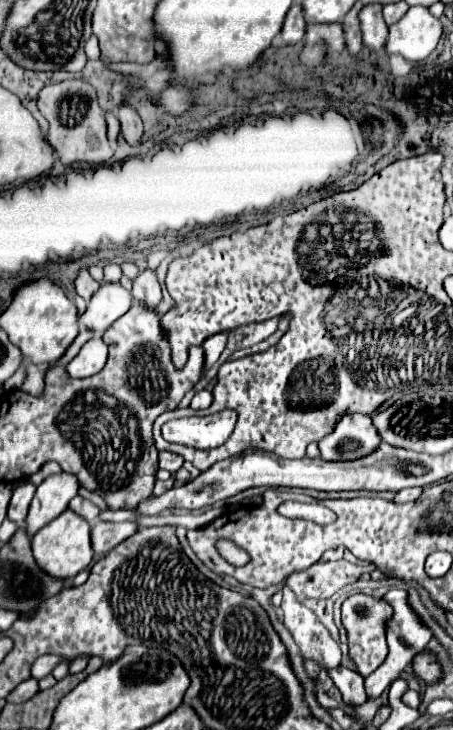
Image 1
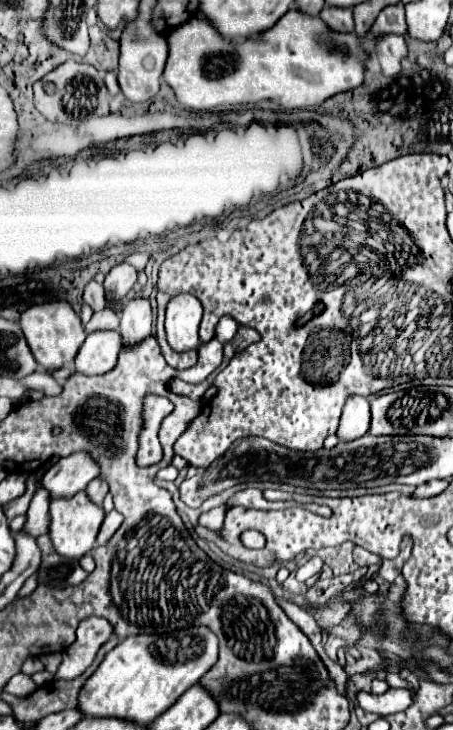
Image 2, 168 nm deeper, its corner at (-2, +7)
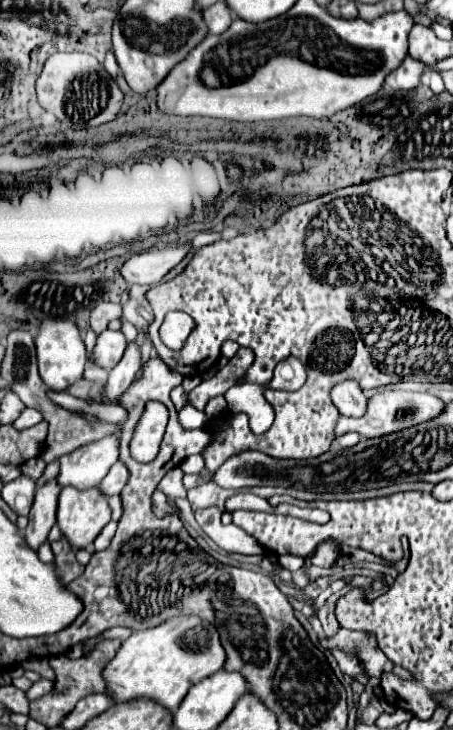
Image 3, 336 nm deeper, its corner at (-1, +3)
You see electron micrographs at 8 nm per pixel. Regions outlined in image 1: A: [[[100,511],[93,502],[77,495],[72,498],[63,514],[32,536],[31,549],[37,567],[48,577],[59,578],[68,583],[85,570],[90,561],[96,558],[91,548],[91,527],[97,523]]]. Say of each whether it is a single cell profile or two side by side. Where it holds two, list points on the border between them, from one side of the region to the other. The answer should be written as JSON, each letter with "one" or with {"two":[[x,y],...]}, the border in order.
{"A":{"two":[[68,509],[80,515],[92,525]]}}

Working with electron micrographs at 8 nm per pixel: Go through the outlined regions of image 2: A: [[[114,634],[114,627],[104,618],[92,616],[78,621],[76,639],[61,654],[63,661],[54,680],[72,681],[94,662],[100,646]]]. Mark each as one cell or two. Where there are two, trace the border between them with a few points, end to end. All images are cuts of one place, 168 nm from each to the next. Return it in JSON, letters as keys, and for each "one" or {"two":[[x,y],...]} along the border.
{"A":"one"}

